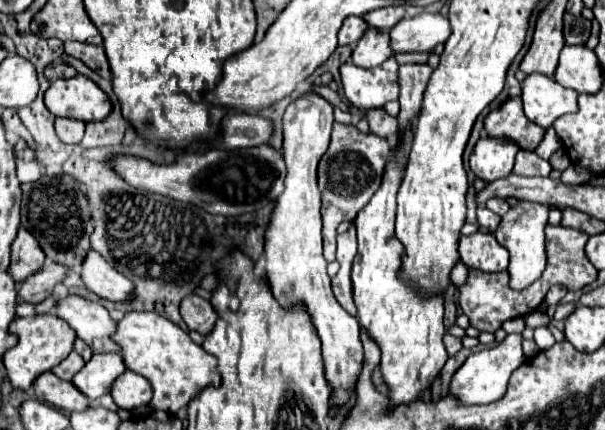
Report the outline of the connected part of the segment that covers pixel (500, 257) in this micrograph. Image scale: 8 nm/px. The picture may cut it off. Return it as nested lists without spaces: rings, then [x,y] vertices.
[[[481,230],[471,236],[461,236],[459,256],[465,266],[483,272],[501,272],[507,270],[509,264],[507,248],[503,248],[493,234]]]

